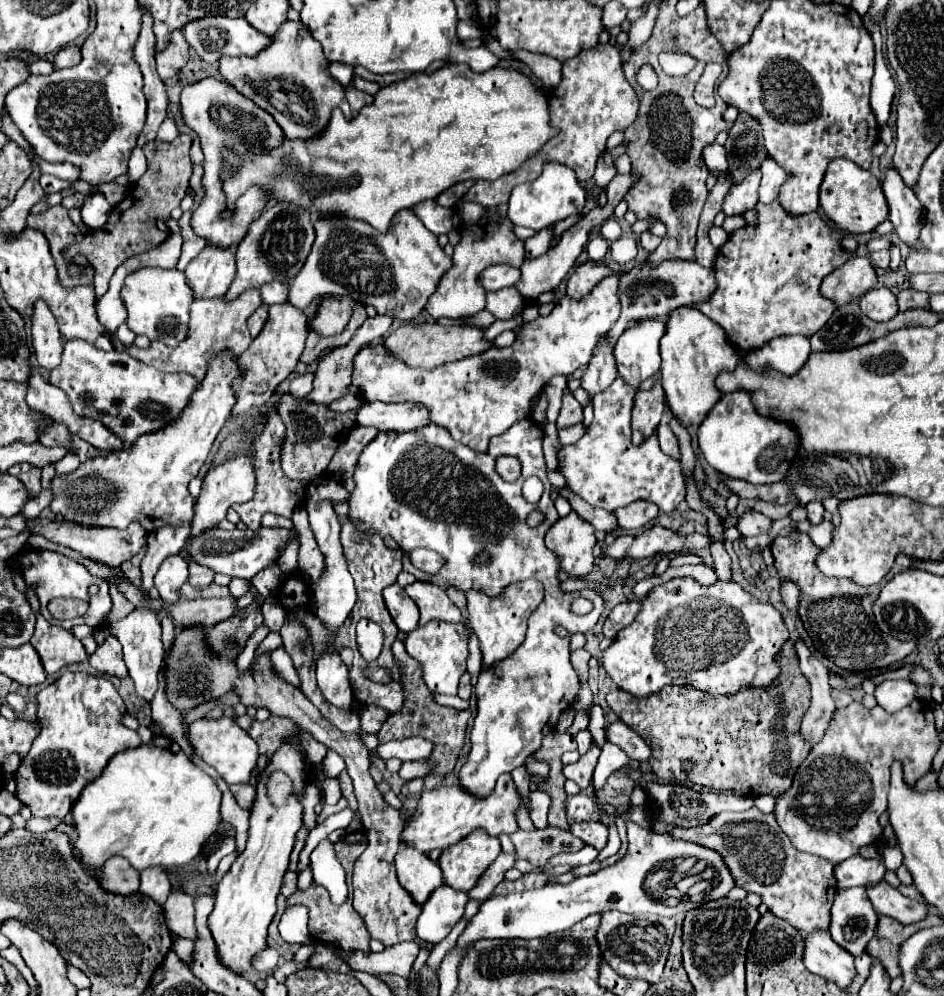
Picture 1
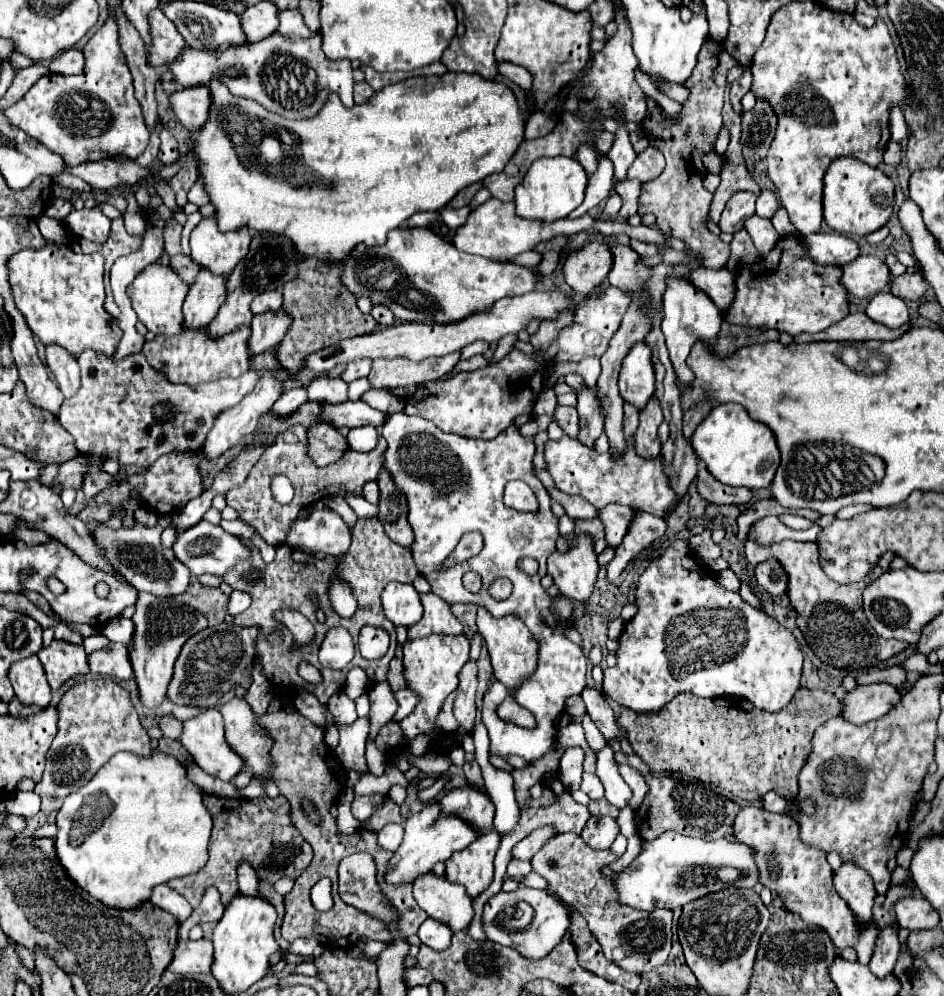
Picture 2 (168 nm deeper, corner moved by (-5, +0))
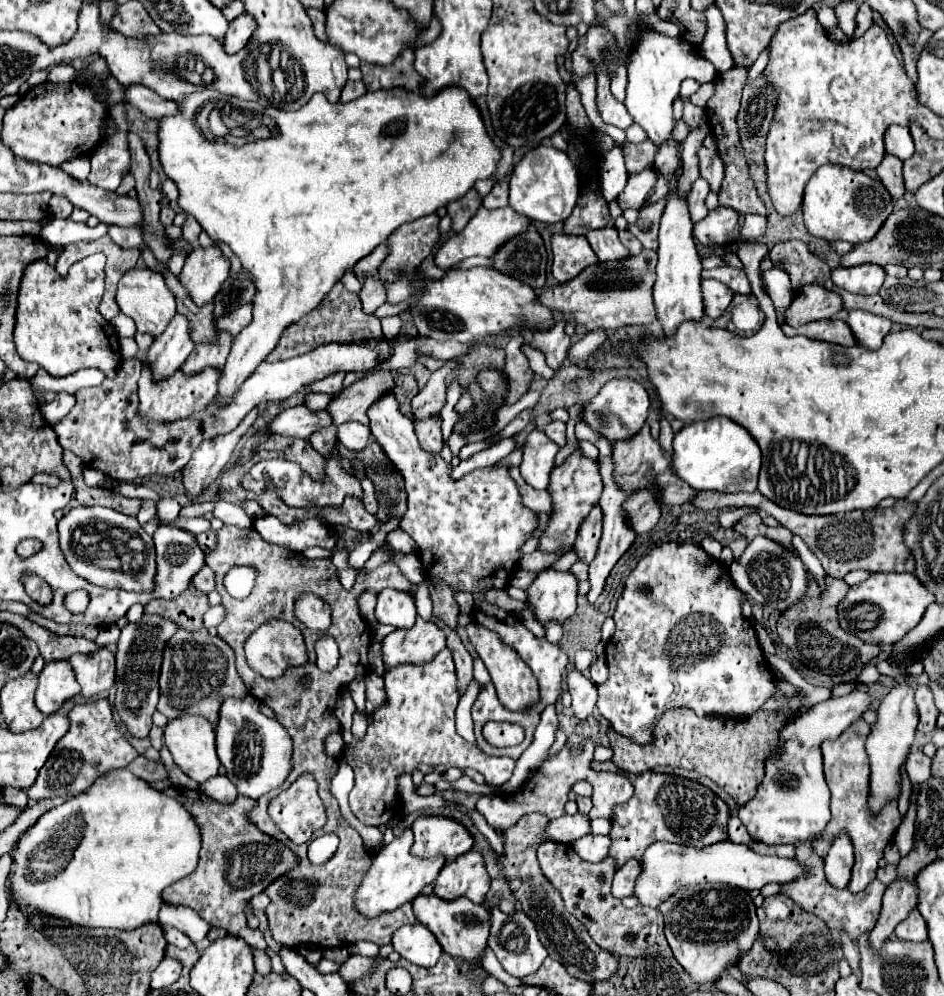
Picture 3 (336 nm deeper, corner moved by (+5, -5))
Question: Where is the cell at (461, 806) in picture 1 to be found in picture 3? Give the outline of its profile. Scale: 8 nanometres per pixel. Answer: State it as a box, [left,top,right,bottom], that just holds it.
[355,828,445,916]

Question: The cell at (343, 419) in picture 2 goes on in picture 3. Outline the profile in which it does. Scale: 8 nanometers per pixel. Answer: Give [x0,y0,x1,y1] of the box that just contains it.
[269,404,333,438]

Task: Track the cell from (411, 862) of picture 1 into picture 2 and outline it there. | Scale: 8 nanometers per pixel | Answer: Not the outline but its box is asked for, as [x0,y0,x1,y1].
[413,873,473,931]

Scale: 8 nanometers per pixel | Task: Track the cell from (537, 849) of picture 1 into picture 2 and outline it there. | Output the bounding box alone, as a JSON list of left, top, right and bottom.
[531,833,671,973]

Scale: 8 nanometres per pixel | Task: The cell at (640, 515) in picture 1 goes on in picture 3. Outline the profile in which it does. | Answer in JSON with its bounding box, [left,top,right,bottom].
[573,506,603,564]

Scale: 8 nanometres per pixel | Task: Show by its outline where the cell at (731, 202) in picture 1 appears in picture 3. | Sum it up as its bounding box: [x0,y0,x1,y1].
[695,208,739,246]

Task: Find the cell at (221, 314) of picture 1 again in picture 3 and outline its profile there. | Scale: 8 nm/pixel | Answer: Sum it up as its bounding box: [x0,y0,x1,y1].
[139,366,221,422]

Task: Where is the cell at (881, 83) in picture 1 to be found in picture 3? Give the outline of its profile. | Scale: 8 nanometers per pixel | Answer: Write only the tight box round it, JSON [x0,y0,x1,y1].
[885,126,913,160]

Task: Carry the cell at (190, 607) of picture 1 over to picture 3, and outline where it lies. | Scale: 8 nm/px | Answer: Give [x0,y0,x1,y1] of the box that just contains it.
[115,614,179,736]

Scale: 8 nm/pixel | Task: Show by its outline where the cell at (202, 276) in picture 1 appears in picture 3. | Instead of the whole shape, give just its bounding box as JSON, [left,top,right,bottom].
[145,314,195,380]

